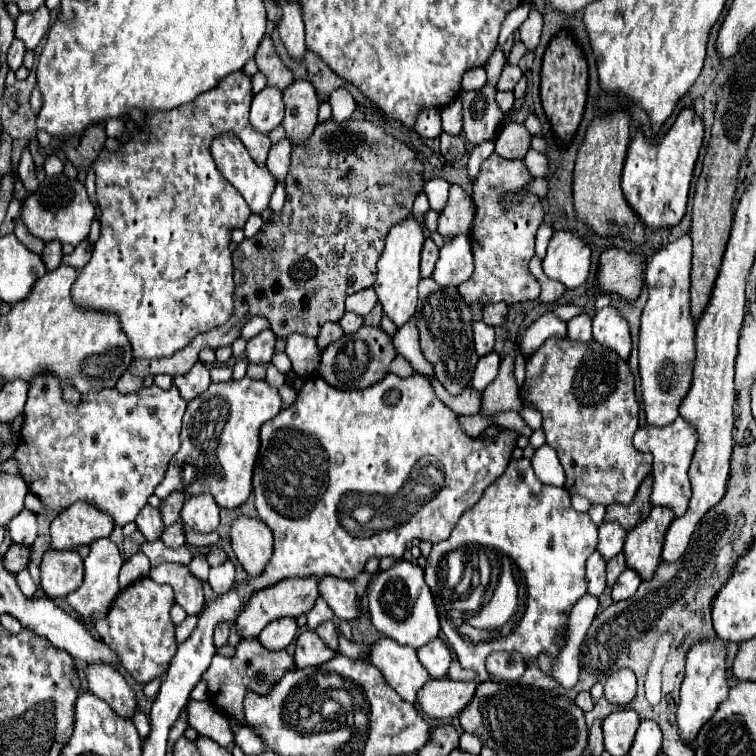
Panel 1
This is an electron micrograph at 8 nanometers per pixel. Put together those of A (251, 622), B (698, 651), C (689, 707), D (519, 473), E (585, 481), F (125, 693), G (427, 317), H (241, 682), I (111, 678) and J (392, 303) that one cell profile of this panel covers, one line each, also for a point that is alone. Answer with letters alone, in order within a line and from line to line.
A
B C
D
E
F I
G
H
J

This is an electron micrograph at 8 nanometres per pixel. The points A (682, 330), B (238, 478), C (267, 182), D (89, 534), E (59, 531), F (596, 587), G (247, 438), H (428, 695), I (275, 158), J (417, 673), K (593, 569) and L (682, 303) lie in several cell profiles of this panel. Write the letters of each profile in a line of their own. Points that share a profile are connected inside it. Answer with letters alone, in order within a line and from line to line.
A L
B G
C
D E
F K
H
I
J

